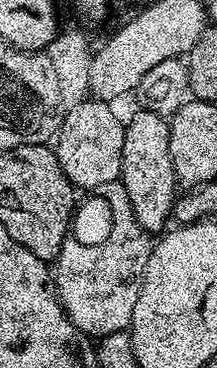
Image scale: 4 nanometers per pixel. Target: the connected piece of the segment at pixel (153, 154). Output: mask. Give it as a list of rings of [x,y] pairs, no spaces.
[[[137,110],[137,113],[127,120],[119,184],[127,190],[129,209],[139,226],[143,226],[151,234],[157,234],[166,227],[165,223],[170,223],[173,205],[176,204],[179,195],[179,181],[173,165],[169,120],[166,117],[154,112]]]

